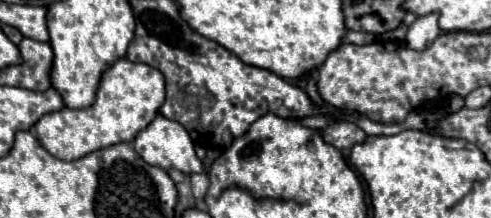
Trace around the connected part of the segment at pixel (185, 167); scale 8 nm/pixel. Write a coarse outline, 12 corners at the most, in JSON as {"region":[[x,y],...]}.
{"region":[[160,114],[136,136],[148,164],[204,172],[186,128]]}

